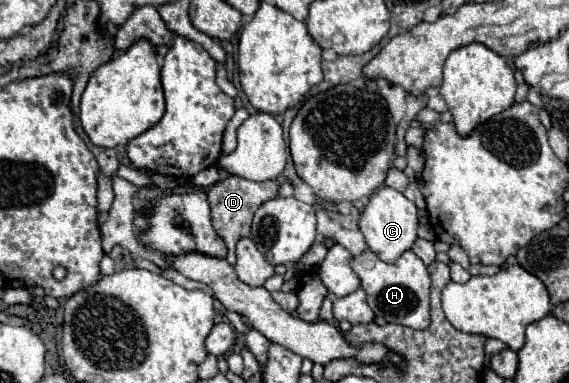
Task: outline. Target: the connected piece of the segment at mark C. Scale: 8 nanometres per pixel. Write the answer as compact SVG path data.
M384 187L384 189L376 191L370 197L368 205L360 211L358 227L364 235L370 251L374 251L382 261L392 263L404 251L408 251L412 247L412 243L416 241L416 229L418 229L416 205L412 201L408 201L400 191L396 191L392 187Z

